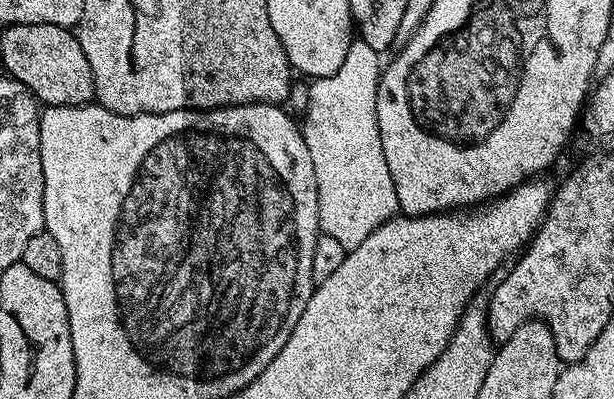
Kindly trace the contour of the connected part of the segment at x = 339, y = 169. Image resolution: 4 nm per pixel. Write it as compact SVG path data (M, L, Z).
M359 36L354 37L351 48L340 66L331 76L312 79L309 99L305 102L305 122L300 123L301 135L307 140L307 152L311 152L311 168L315 168L315 188L319 204L320 233L331 236L343 244L346 252L354 250L375 228L398 217L395 180L391 180L391 168L387 168L387 156L383 156L383 140L379 136L379 120L375 112L377 89L383 69L382 55Z

